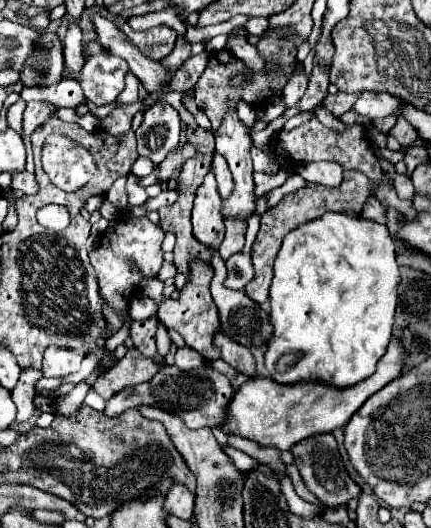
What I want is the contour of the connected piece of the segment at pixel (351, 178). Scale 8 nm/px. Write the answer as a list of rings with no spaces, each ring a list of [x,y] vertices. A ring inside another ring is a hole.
[[[345,171],[343,183],[339,187],[323,187],[323,185],[307,185],[305,189],[299,189],[295,193],[285,195],[273,209],[265,211],[261,215],[261,229],[257,233],[257,239],[251,247],[251,259],[255,263],[255,279],[245,287],[245,293],[249,299],[253,299],[255,303],[263,303],[269,297],[269,283],[273,279],[273,259],[281,247],[283,237],[297,229],[299,225],[315,219],[315,215],[323,215],[325,211],[337,211],[337,213],[345,213],[351,217],[359,217],[361,215],[361,207],[367,201],[367,197],[371,195],[371,183],[369,179],[359,173],[359,171]]]

